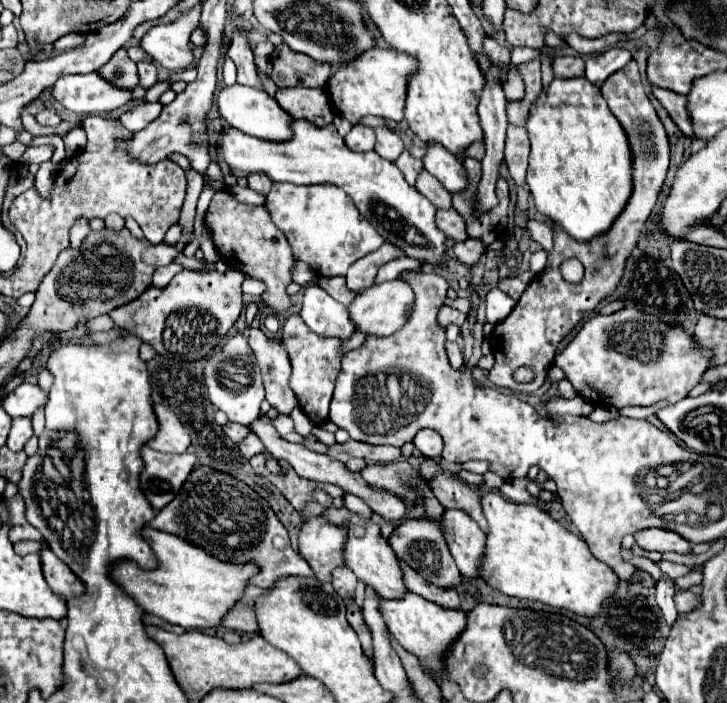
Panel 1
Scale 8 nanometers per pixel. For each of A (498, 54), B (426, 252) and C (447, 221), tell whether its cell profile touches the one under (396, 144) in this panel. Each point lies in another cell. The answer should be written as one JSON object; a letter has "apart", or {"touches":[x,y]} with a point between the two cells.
{"A":"apart","B":{"touches":[383,157]},"C":"apart"}

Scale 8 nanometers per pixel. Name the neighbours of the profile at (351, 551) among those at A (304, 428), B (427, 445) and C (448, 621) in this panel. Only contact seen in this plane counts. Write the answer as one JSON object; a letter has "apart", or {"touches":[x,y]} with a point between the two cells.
{"A":"apart","B":"apart","C":{"touches":[393,598]}}

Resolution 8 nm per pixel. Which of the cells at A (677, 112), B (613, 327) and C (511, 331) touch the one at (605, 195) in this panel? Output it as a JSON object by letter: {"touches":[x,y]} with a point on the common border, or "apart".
{"A":"apart","B":"apart","C":{"touches":[632,175]}}

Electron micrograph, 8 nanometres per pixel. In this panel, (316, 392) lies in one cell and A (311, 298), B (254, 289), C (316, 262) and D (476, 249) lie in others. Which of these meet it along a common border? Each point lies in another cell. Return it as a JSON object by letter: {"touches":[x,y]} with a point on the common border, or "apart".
{"A":{"touches":[316,332]},"B":"apart","C":"apart","D":"apart"}

